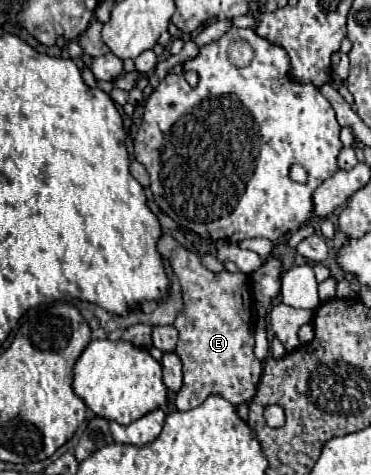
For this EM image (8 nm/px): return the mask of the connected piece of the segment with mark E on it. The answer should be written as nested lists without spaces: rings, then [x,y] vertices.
[[[169,235],[159,239],[157,249],[171,263],[183,293],[183,309],[175,319],[175,327],[179,331],[175,351],[183,361],[183,387],[177,393],[177,409],[195,409],[211,393],[219,393],[233,405],[251,401],[261,379],[263,365],[253,353],[255,317],[249,275],[229,271],[213,273],[201,263],[197,253],[187,251]]]

